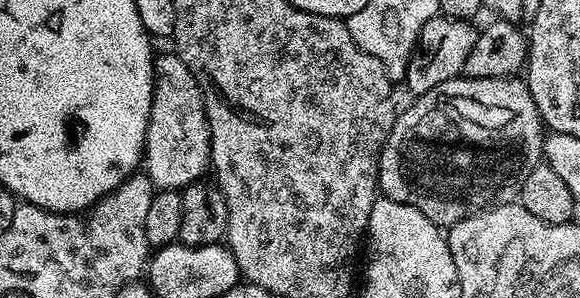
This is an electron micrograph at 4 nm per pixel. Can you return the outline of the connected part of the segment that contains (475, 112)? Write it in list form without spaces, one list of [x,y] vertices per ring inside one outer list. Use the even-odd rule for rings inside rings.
[[[507,77],[450,79],[418,96],[411,101],[415,103],[409,104],[404,111],[402,108],[396,114],[393,129],[379,154],[378,190],[388,199],[413,205],[433,222],[439,219],[439,207],[443,207],[443,203],[447,203],[447,207],[455,207],[455,199],[467,199],[467,179],[479,179],[483,187],[499,187],[499,183],[507,183],[510,188],[507,195],[499,195],[499,191],[483,191],[483,195],[487,195],[487,199],[493,200],[495,205],[512,202],[517,195],[516,188],[542,160],[545,138],[545,124],[532,93],[526,82],[517,80]],[[427,107],[431,111],[443,110],[444,117],[451,122],[447,127],[448,133],[459,139],[431,139],[427,132]]]

